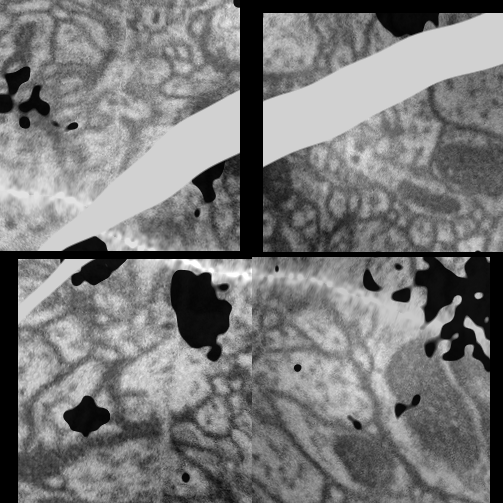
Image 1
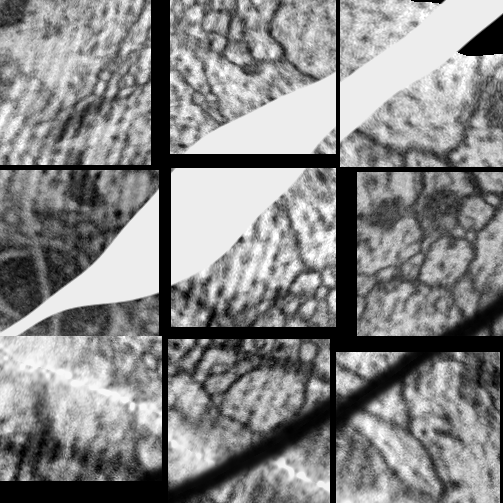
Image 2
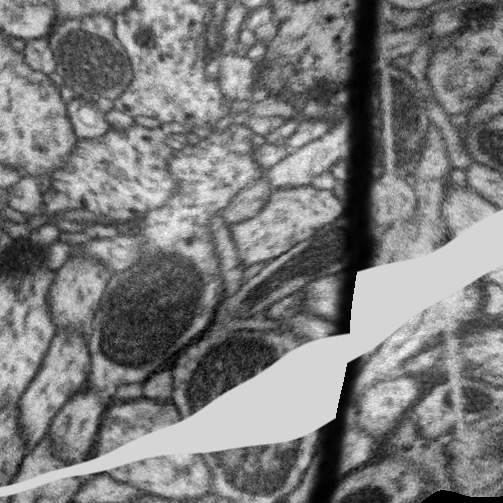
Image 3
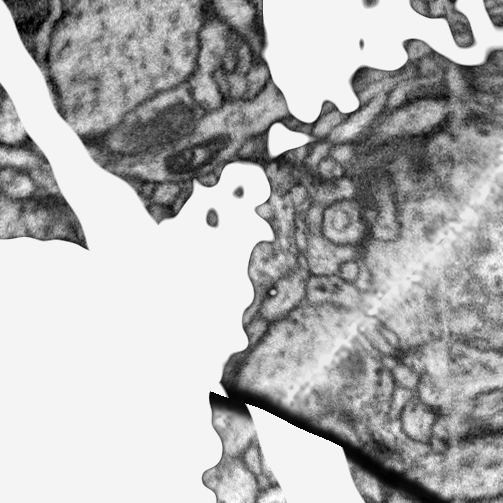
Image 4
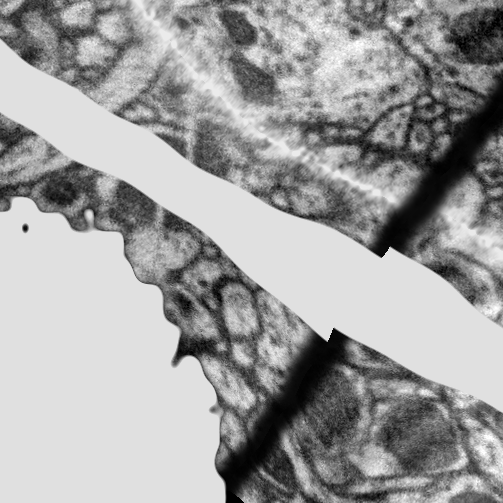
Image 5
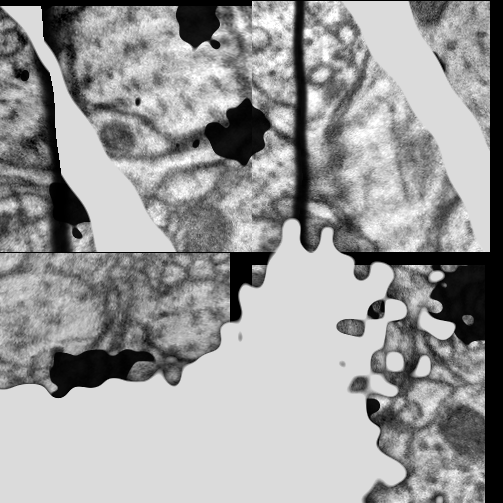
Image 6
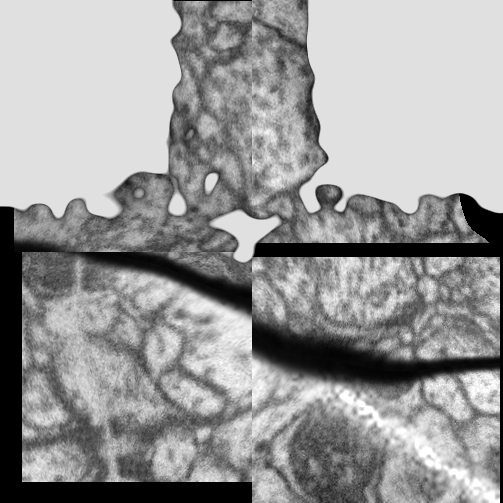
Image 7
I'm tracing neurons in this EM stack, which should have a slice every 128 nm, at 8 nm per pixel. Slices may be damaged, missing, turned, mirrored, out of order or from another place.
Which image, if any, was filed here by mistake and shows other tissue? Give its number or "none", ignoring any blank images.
none

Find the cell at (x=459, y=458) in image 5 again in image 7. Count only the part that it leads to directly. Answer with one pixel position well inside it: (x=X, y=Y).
(x=416, y=477)

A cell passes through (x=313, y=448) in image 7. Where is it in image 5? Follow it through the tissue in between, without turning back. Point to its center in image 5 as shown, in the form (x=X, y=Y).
(x=331, y=408)

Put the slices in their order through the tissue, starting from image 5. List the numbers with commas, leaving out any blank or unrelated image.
5, 2, 7, 3, 1, 4, 6

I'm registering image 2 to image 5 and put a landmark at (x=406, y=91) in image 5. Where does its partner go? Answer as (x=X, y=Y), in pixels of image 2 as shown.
(x=298, y=270)

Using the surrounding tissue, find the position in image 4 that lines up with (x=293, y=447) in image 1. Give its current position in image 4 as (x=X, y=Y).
(x=316, y=409)

